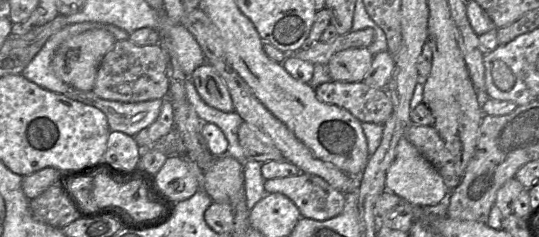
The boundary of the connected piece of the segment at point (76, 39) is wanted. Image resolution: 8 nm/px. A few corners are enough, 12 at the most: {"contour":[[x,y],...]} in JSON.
{"contour":[[92,29],[65,39],[51,66],[64,83],[92,91],[116,40]]}

